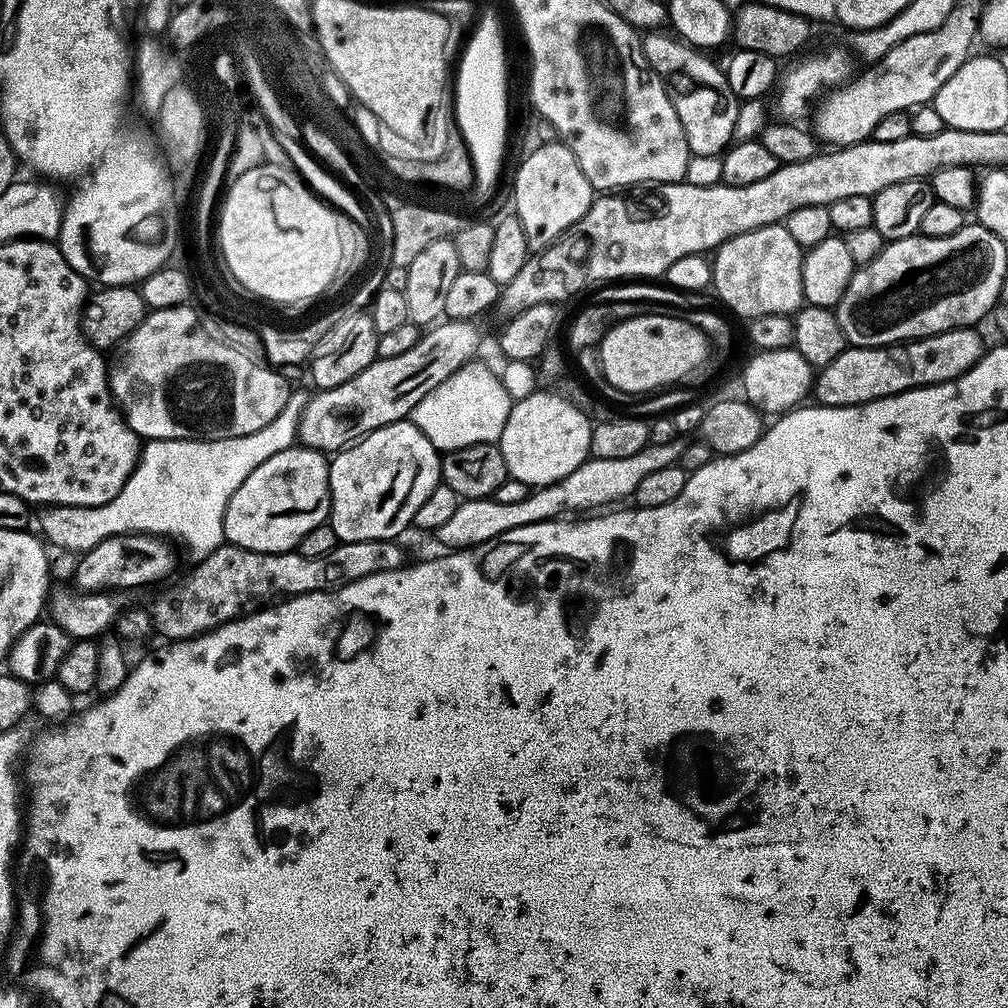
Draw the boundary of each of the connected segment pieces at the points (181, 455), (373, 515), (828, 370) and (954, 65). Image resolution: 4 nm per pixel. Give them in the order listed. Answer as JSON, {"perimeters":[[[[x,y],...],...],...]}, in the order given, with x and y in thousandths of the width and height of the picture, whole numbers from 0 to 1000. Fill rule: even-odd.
{"perimeters":[[[[291,388],[287,392],[284,403],[272,419],[260,423],[260,427],[252,427],[252,431],[240,431],[236,435],[220,435],[219,437],[149,437],[143,444],[139,460],[134,466],[134,475],[127,476],[125,482],[109,498],[96,504],[69,504],[66,502],[49,503],[40,516],[39,527],[46,533],[49,541],[57,540],[67,548],[82,550],[95,544],[102,536],[110,532],[121,532],[128,528],[142,528],[144,530],[167,530],[183,532],[185,539],[190,543],[194,554],[206,552],[213,544],[223,539],[222,513],[218,511],[224,506],[232,486],[264,458],[272,450],[291,443],[295,439],[294,422],[298,420],[298,409],[302,406],[303,393]],[[189,512],[214,513],[207,520],[186,520]]],[[[408,416],[379,423],[363,431],[352,440],[338,444],[328,453],[325,462],[329,495],[327,519],[334,537],[346,540],[364,536],[393,536],[396,528],[407,524],[411,510],[415,510],[415,502],[423,498],[427,486],[438,480],[438,455],[438,449],[433,447],[427,435],[423,435],[423,431],[419,431],[419,427],[415,427],[415,423],[409,420]]],[[[967,324],[944,325],[914,337],[882,341],[875,345],[838,344],[827,359],[813,366],[808,377],[808,393],[814,402],[834,405],[844,401],[858,401],[871,395],[889,393],[904,385],[917,385],[921,381],[934,381],[950,375],[972,358],[978,340]]],[[[945,10],[931,30],[899,38],[899,42],[887,46],[887,50],[880,52],[874,60],[862,63],[854,75],[821,91],[826,90],[811,105],[810,116],[806,119],[805,130],[809,138],[813,141],[818,139],[821,145],[855,143],[868,132],[875,117],[928,100],[929,90],[938,77],[942,77],[962,59],[964,39],[967,41],[969,36],[969,17],[960,15],[956,10]]]]}

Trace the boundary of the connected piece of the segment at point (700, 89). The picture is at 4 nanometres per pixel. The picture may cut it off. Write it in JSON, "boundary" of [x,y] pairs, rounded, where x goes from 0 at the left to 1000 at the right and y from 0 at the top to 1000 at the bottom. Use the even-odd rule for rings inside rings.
{"boundary":[[[643,34],[638,37],[639,58],[652,75],[662,77],[663,96],[669,105],[669,113],[673,113],[673,121],[677,121],[684,152],[687,155],[714,155],[727,142],[735,100],[722,88],[715,72],[713,75],[706,71],[699,77],[698,83],[693,83],[681,72],[675,71],[679,67],[679,59],[682,58],[684,49],[670,39],[667,41],[655,35],[659,34]]]}

